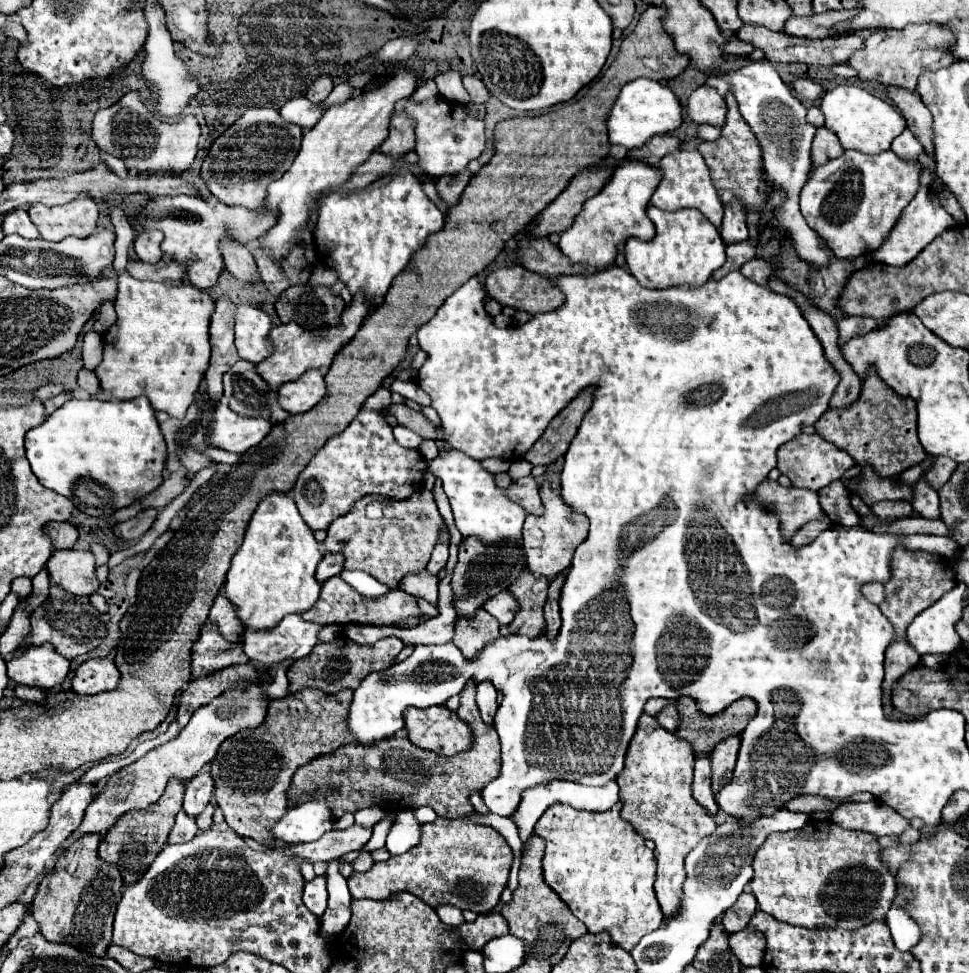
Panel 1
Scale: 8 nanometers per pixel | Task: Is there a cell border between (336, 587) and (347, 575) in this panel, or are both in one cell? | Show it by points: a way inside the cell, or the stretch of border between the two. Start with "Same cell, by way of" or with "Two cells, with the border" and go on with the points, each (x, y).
Two cells, with the border (341, 575), (345, 582), (350, 583), (355, 590), (359, 591), (359, 594), (368, 599), (383, 596), (390, 589)

